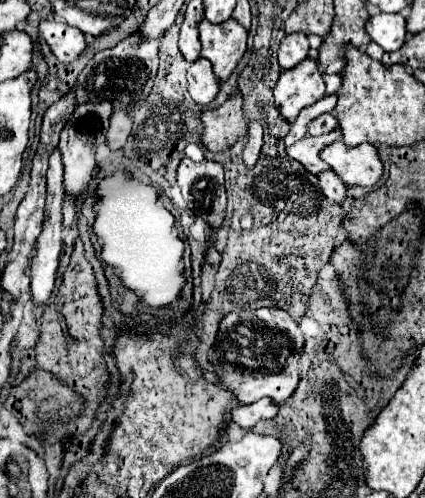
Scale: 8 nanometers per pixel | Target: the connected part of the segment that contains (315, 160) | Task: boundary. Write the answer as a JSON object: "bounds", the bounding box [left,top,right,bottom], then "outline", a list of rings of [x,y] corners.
{"bounds":[287,128,343,174],"outline":[[[341,128],[333,130],[331,134],[317,136],[317,138],[315,138],[315,136],[305,136],[303,140],[295,142],[293,146],[289,146],[289,148],[287,148],[287,154],[289,154],[291,158],[295,158],[297,162],[301,162],[311,174],[321,174],[321,172],[331,170],[331,168],[319,158],[319,154],[321,154],[321,150],[323,150],[325,146],[333,144],[337,138],[343,138]]]}

